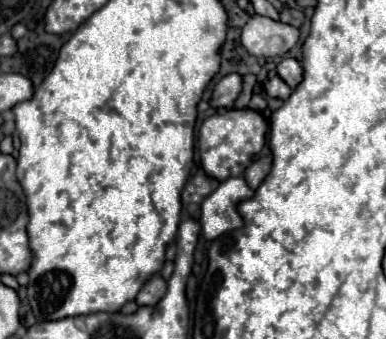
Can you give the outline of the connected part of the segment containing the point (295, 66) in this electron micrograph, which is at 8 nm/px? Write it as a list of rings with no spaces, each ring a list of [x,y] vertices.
[[[281,59],[275,71],[291,89],[295,89],[303,81],[303,67],[297,59]]]

